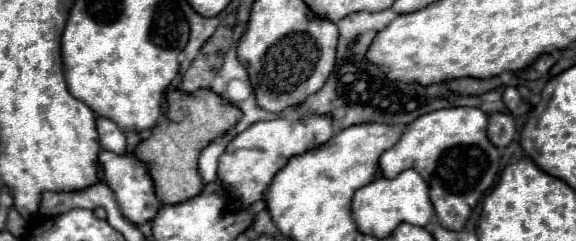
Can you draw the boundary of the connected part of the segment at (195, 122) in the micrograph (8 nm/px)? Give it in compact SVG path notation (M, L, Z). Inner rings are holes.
M199 89L195 93L181 93L173 91L167 95L167 119L161 125L155 125L149 139L143 139L135 147L135 157L149 165L149 175L155 183L155 193L161 203L173 205L193 199L203 191L203 181L197 171L197 161L201 151L215 141L217 137L225 135L231 127L237 125L241 119L239 107L227 103L217 93L209 89ZM179 107L183 109L179 115Z

